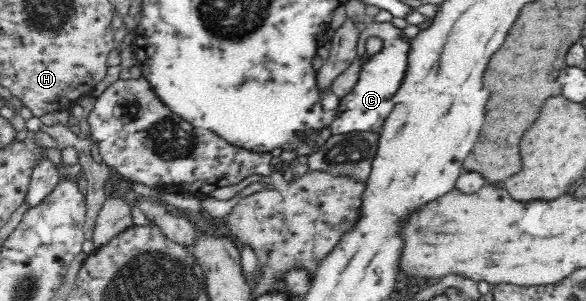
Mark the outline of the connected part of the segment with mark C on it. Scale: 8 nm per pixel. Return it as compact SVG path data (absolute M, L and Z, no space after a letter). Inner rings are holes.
M371 19L365 22L364 28L360 31L357 45L357 59L365 57L365 61L360 67L355 87L348 95L341 98L339 107L335 111L335 119L330 123L332 135L350 131L378 133L396 105L396 91L400 88L401 81L405 77L410 45L411 38L406 37L404 30L398 29L391 22L376 23ZM371 37L379 38L383 42L383 46L379 52L367 57L365 55L365 45L366 40Z

